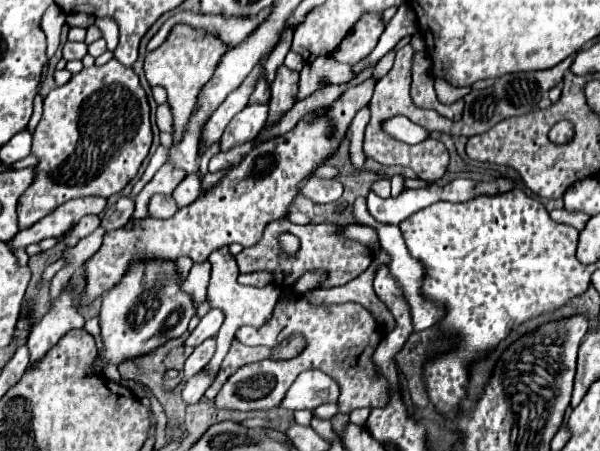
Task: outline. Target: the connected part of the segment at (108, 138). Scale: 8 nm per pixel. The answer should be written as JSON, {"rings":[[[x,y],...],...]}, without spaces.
{"rings":[[[110,59],[106,65],[94,65],[72,75],[70,83],[56,87],[44,99],[44,115],[32,135],[32,155],[38,157],[38,163],[34,165],[34,181],[18,197],[16,205],[18,229],[34,225],[46,213],[54,211],[70,199],[86,195],[110,197],[118,193],[138,173],[142,161],[150,151],[150,145],[150,105],[138,81],[138,75],[132,69],[120,65],[116,59]]]}

